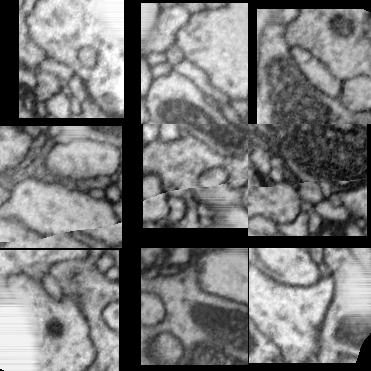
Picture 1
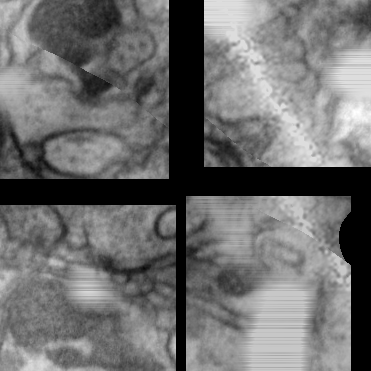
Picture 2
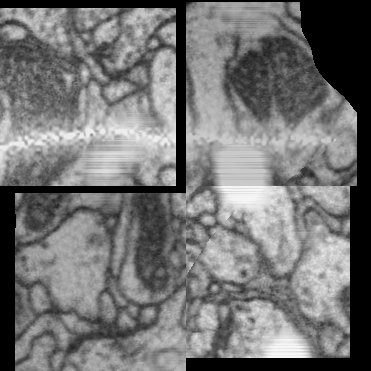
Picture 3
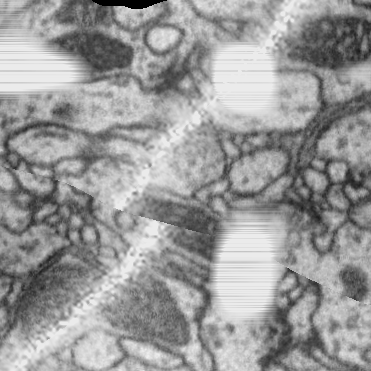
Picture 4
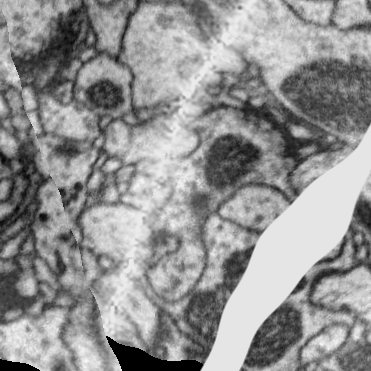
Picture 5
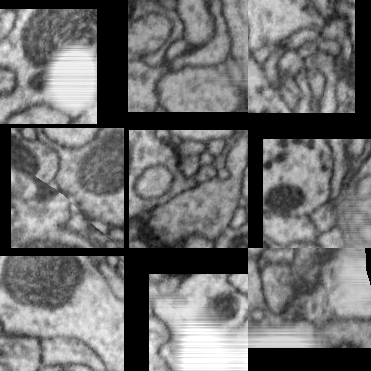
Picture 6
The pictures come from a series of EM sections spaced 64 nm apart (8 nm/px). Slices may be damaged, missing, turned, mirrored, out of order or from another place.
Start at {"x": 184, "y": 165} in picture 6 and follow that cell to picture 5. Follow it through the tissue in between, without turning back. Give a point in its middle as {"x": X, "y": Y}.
{"x": 139, "y": 184}

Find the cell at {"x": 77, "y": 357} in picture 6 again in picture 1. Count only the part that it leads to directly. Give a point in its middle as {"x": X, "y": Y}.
{"x": 315, "y": 70}

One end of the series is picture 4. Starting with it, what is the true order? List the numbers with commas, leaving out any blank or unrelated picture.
4, 1, 3, 2, 5, 6

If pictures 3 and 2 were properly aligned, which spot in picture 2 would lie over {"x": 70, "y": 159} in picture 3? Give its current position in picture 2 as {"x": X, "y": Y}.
{"x": 127, "y": 319}

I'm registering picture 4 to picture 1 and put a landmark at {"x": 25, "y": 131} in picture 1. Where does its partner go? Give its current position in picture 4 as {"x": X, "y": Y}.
{"x": 327, "y": 163}

